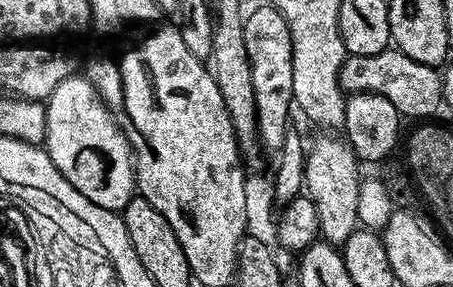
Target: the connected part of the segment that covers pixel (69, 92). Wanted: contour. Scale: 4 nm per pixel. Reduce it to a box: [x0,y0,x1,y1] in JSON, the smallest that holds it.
[42,74,138,213]

